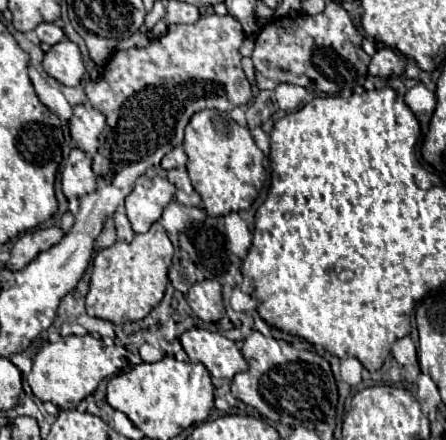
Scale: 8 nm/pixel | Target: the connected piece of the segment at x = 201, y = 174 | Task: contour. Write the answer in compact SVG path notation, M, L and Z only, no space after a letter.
M217 109L197 111L185 127L183 147L189 157L189 179L195 191L201 195L203 209L209 215L217 217L251 207L265 183L265 169L263 153L255 145L247 127L237 125L229 113L221 113Z

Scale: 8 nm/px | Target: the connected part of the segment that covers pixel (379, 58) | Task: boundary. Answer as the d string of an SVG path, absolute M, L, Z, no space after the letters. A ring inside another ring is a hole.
M389 47L379 49L369 63L369 73L377 75L377 77L391 77L391 75L401 75L405 71L405 61Z

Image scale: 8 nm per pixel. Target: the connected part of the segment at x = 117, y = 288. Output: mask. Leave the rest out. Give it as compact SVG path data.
M153 223L147 233L135 235L131 243L117 241L115 245L101 249L93 261L93 275L87 293L87 313L115 325L141 321L155 305L159 305L165 295L173 252L173 245L159 223Z

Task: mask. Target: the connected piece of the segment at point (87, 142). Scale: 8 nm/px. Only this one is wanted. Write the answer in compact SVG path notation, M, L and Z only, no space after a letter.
M89 103L75 105L73 115L69 119L69 133L71 139L77 141L77 147L87 155L93 155L103 139L105 129L105 115L93 109Z

